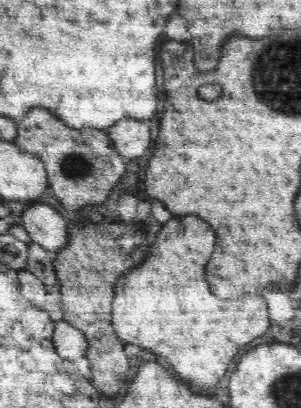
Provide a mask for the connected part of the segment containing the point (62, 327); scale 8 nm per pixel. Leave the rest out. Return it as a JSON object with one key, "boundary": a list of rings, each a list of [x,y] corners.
{"boundary":[[[64,320],[55,323],[53,341],[57,352],[70,361],[84,357],[88,349],[84,332]]]}

